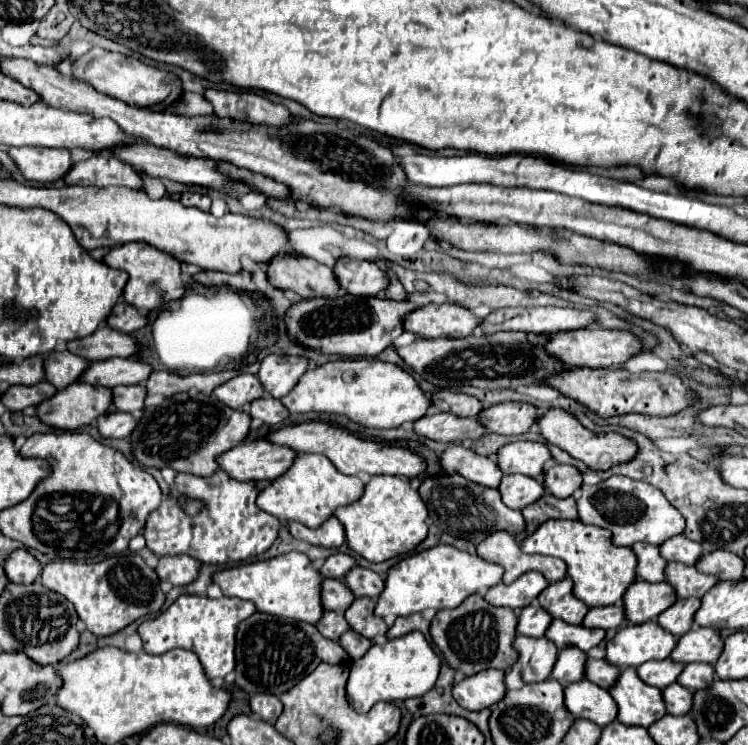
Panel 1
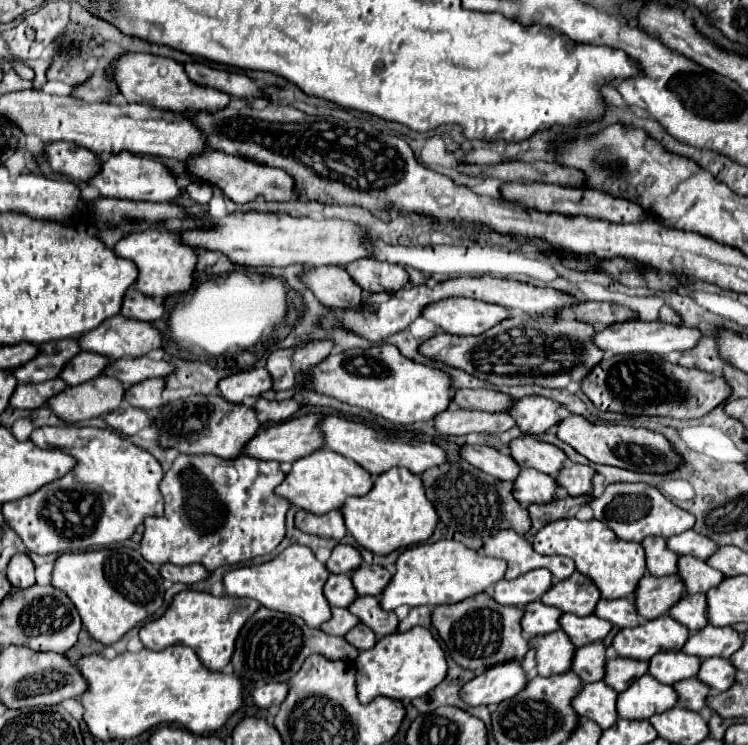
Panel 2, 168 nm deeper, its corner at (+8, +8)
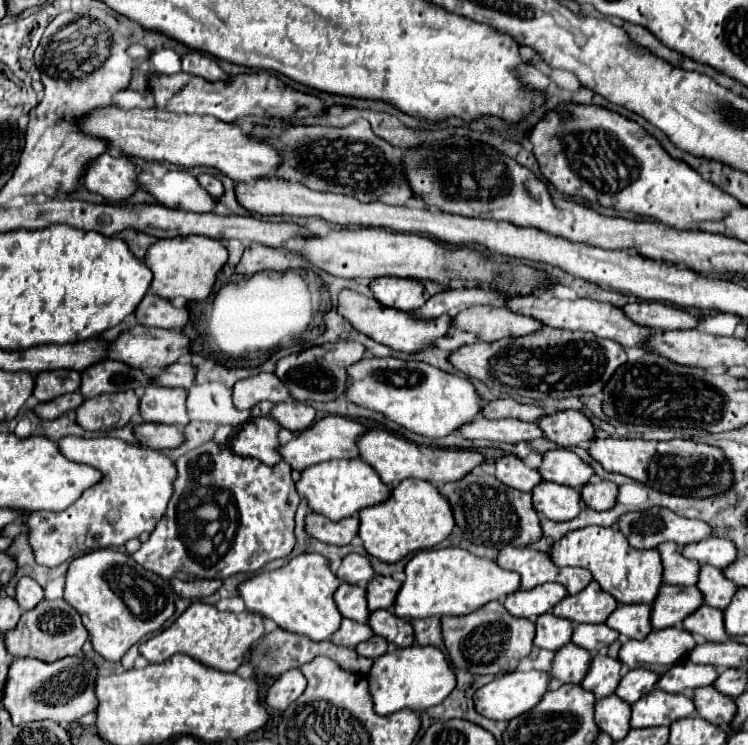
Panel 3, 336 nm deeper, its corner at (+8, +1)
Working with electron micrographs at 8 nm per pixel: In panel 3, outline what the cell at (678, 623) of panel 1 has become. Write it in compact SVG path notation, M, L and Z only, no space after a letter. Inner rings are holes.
M702 605L698 611L688 615L688 619L684 619L684 629L702 635L706 641L714 641L714 643L728 639L728 633L724 631L722 611L708 605Z

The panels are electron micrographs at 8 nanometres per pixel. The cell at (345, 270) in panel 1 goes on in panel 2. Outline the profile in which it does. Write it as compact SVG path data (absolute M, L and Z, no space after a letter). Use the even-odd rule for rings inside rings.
M376 258L368 260L354 260L352 264L344 266L346 272L350 272L352 280L364 290L364 292L398 292L406 286L408 274L402 266L380 262Z

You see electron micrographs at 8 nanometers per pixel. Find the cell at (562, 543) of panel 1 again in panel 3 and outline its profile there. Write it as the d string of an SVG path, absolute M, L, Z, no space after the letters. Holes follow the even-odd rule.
M584 527L564 535L552 547L552 561L558 567L584 567L604 591L616 595L618 603L652 603L662 585L662 559L658 549L640 551L630 547L628 539L612 527Z

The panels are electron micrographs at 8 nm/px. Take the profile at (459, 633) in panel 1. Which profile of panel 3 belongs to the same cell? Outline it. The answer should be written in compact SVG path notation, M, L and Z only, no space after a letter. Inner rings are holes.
M492 601L480 611L462 617L442 617L442 637L452 663L476 675L498 675L516 671L520 659L530 655L536 625L530 619L512 617L500 601Z

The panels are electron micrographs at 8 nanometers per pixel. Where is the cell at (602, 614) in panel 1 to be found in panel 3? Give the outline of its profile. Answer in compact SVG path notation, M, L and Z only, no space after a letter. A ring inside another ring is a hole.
M618 605L606 625L626 635L628 639L644 639L650 631L650 605Z

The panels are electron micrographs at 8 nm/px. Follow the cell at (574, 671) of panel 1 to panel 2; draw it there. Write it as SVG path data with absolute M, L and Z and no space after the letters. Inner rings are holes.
M594 642L588 646L576 648L570 670L576 672L584 684L588 684L588 682L596 682L604 678L604 662L606 662L604 644Z

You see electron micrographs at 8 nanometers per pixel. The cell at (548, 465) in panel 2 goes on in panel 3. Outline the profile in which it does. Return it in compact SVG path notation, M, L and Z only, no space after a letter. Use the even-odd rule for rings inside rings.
M558 447L544 455L540 475L546 481L582 489L594 477L594 469L588 463L584 463L576 453Z

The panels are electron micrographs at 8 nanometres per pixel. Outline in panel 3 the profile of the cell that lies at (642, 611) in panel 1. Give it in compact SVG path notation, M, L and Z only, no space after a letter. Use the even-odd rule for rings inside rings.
M662 585L660 595L652 603L652 627L664 629L682 623L698 607L704 605L704 597L696 587Z

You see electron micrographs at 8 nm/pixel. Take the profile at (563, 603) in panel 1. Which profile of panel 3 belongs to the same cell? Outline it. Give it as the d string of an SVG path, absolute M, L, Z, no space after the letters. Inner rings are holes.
M592 581L578 595L568 595L564 601L560 601L552 613L574 623L604 623L616 607L616 599L602 591L596 581Z

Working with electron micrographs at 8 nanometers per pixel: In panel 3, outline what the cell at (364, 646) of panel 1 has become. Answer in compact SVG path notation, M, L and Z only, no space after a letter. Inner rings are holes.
M374 635L372 639L368 639L368 641L360 643L360 645L356 647L356 651L358 651L360 655L364 655L364 657L378 659L380 655L384 655L384 653L388 651L388 641L386 641L384 637L378 637L378 635Z

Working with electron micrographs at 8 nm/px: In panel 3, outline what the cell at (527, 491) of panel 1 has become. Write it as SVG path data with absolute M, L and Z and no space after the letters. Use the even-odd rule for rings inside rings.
M542 481L540 487L534 487L532 501L536 511L552 521L570 521L582 511L582 499L578 489L550 481Z

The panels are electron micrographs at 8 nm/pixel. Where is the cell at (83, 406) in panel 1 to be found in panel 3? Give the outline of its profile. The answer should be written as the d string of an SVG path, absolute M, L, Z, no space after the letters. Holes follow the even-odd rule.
M134 391L98 395L86 399L86 403L76 409L76 421L86 431L108 431L118 423L120 427L124 427L138 413L138 403L140 399Z

